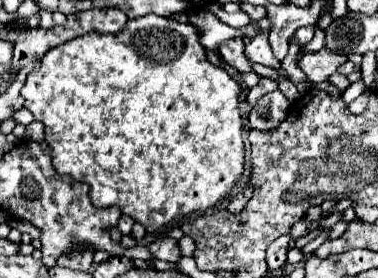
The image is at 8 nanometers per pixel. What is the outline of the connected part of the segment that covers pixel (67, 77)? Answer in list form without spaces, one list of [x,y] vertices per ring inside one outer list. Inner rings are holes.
[[[142,16],[138,20],[128,20],[126,28],[118,34],[110,36],[80,36],[70,42],[64,42],[42,58],[42,66],[34,70],[22,88],[22,96],[26,98],[24,106],[34,114],[34,120],[42,122],[46,128],[46,142],[52,148],[52,164],[60,174],[68,174],[78,182],[86,182],[90,186],[90,200],[96,208],[118,206],[122,214],[128,214],[136,222],[142,222],[148,232],[156,232],[166,222],[176,216],[188,216],[192,212],[202,212],[220,202],[232,186],[238,182],[244,170],[244,142],[242,142],[242,116],[240,116],[240,96],[242,86],[234,80],[224,68],[208,62],[206,48],[198,42],[198,30],[192,24],[182,24],[178,20],[168,20],[162,16]]]

